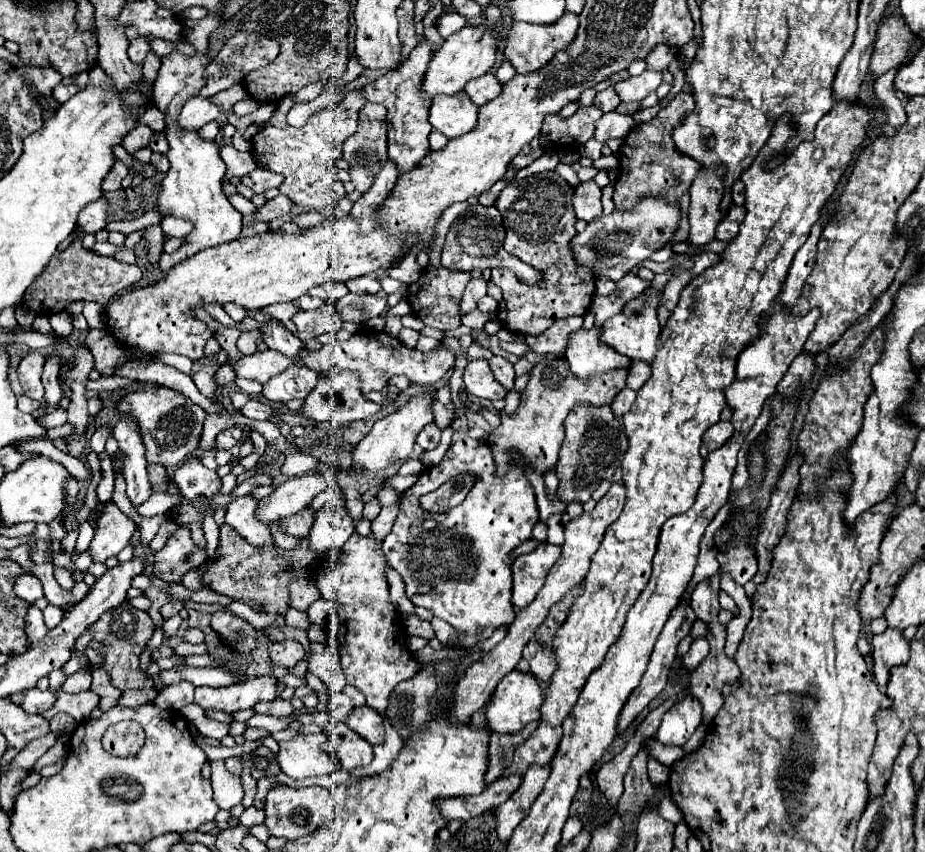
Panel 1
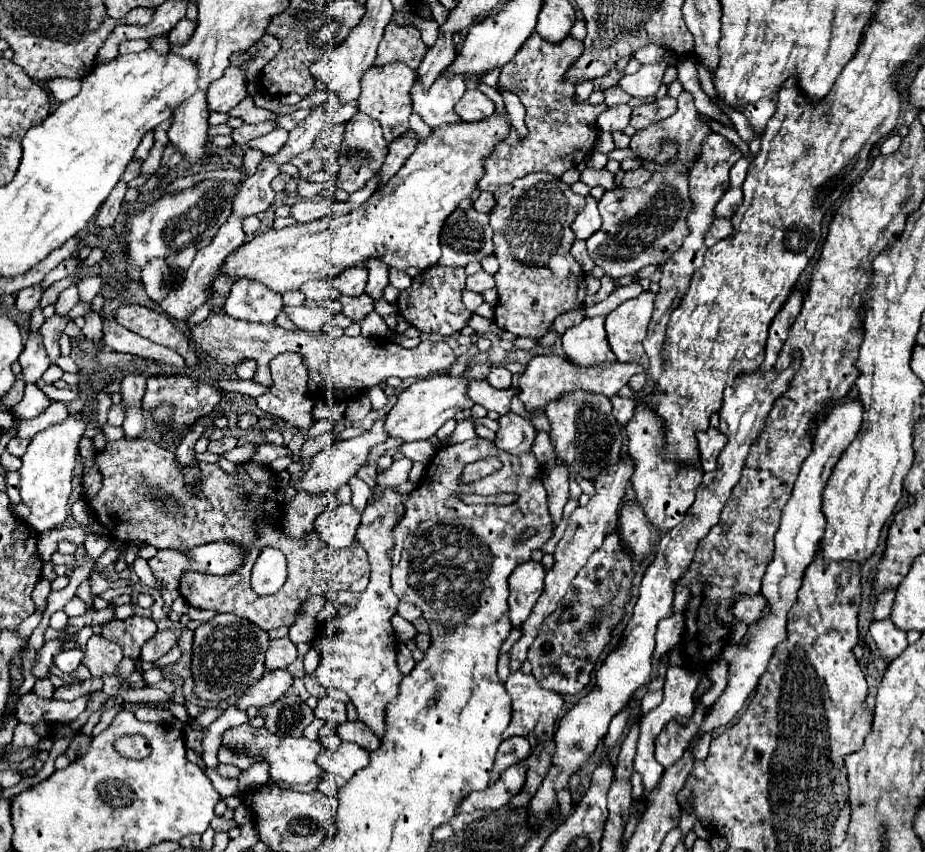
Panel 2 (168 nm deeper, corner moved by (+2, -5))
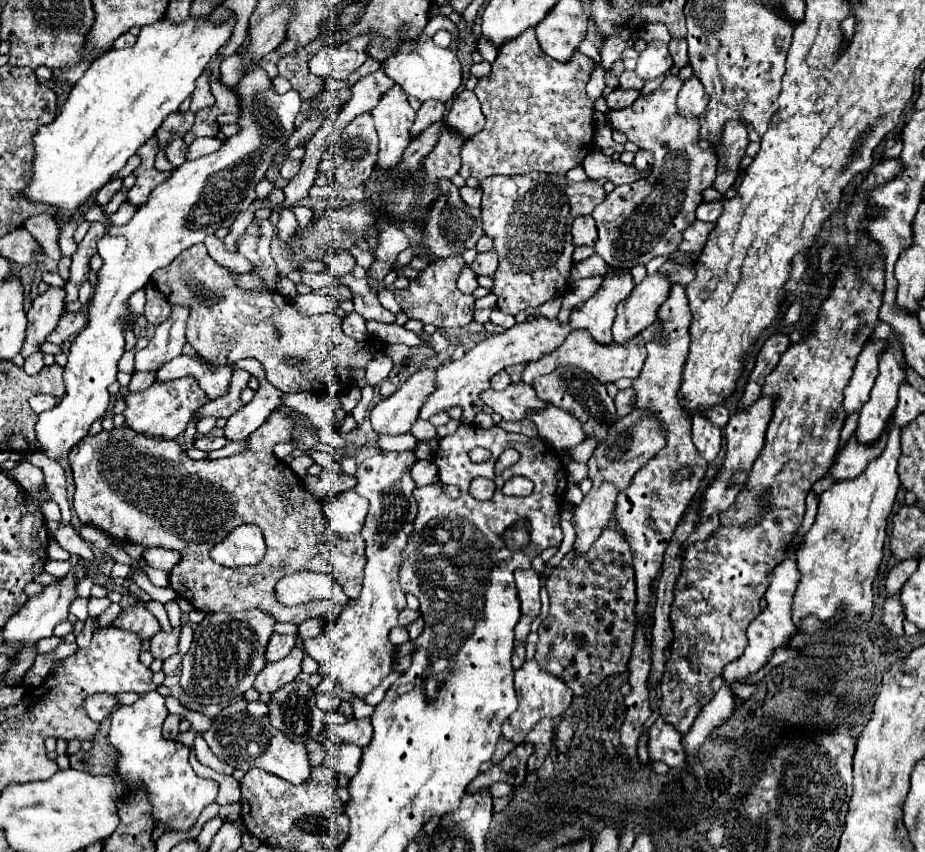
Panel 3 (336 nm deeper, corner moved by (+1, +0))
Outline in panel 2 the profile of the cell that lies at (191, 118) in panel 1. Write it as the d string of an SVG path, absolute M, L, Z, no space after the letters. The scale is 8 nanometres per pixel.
M235 52L231 56L231 66L225 70L221 80L215 80L207 92L207 110L209 112L229 112L247 96L245 74L239 68L249 56L245 52Z

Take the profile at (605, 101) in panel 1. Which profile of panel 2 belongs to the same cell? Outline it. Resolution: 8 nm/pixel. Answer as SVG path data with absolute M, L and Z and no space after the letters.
M613 86L613 88L607 88L605 92L605 104L607 106L617 106L617 104L627 104L629 100L631 100L631 96L629 94L625 94L621 88L617 88L617 86Z

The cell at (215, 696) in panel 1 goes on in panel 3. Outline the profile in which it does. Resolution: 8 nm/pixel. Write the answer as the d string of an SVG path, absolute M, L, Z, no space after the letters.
M296 645L294 651L290 651L290 655L286 655L286 659L280 659L276 663L266 663L254 681L254 687L258 689L258 693L274 693L282 685L294 681L300 673L304 655L306 655L304 649L300 645Z

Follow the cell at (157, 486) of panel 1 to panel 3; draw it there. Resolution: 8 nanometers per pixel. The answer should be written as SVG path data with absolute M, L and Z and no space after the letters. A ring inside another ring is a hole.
M272 411L266 419L266 423L262 423L260 429L256 429L252 435L250 435L250 441L248 441L248 447L246 451L242 453L236 453L232 457L224 457L224 459L216 459L216 461L208 461L208 459L202 459L202 461L194 461L190 459L184 449L176 443L176 441L168 441L168 439L158 439L158 437L148 437L148 435L138 435L134 433L130 427L114 427L112 431L100 431L98 435L86 435L86 439L82 439L82 443L78 443L78 447L74 447L74 451L70 451L68 455L68 461L72 465L72 473L74 473L74 481L76 481L76 493L74 493L74 509L76 509L76 515L78 519L84 523L84 525L94 525L98 529L102 529L104 533L108 533L112 539L118 539L118 541L128 541L128 543L140 543L140 545L156 545L156 547L164 547L164 549L176 549L182 559L176 563L176 567L170 571L170 587L180 595L184 597L186 601L192 603L194 609L198 611L204 611L204 613L214 613L214 611L224 611L224 613L236 613L236 611L242 611L242 609L262 609L262 611L268 611L276 621L280 623L304 623L306 619L312 619L312 617L322 617L326 615L330 609L332 609L332 603L330 601L312 601L312 603L306 603L306 605L298 605L298 607L286 607L286 605L280 605L276 595L274 595L274 585L288 573L296 573L296 571L318 571L318 573L326 573L330 575L346 593L348 599L356 599L360 595L360 587L362 587L362 575L364 575L364 565L366 565L366 555L364 555L364 539L360 535L334 535L330 531L330 527L326 527L326 515L322 515L322 501L320 499L314 499L314 495L308 495L308 491L302 487L302 481L300 477L284 463L280 461L276 455L274 455L274 445L276 443L282 443L282 441L292 441L292 431L294 431L294 419L284 413L284 411ZM242 524L255 524L262 529L264 533L264 541L266 541L266 555L262 557L260 563L256 565L246 565L246 567L222 567L222 565L216 565L212 559L210 559L210 549L214 547L214 544L223 540L226 535L229 534L234 528Z

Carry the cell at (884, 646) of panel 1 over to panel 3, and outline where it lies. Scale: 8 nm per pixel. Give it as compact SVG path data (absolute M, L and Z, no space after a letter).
M900 593L896 595L890 595L886 601L884 601L884 615L882 615L882 623L884 627L894 633L894 635L902 635L904 629L902 629L902 623L904 623L904 607L900 603Z

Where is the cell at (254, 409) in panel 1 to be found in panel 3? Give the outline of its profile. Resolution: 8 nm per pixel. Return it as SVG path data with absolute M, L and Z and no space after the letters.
M240 359L236 367L250 371L259 381L259 389L250 403L246 403L238 413L234 413L224 427L224 437L228 441L246 441L252 431L256 431L266 417L282 407L282 393L273 387L267 380L262 365L256 359Z

